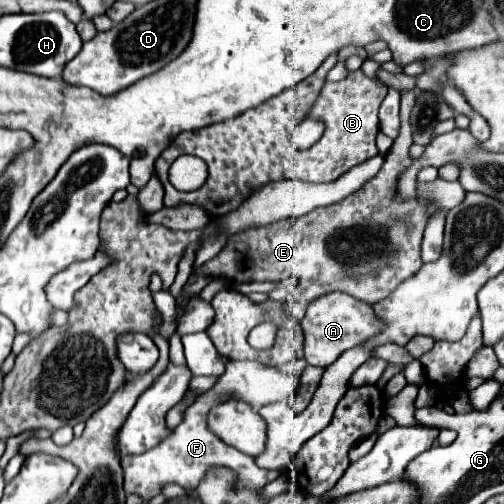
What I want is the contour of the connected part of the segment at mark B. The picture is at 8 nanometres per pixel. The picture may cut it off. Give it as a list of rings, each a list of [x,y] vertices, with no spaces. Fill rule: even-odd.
[[[331,54],[331,58],[327,58],[309,78],[301,80],[289,90],[283,90],[279,96],[273,96],[257,108],[251,108],[235,118],[211,124],[207,128],[179,134],[155,162],[155,174],[165,188],[165,206],[171,208],[179,204],[197,204],[211,218],[225,216],[267,182],[277,182],[285,178],[303,182],[333,182],[349,168],[379,154],[375,146],[375,136],[379,130],[377,112],[383,98],[387,96],[387,86],[379,80],[367,78],[361,70],[349,72],[349,76],[341,82],[329,82],[329,120],[317,144],[313,144],[309,150],[299,152],[287,142],[291,130],[305,118],[307,110],[313,106],[325,82],[325,76],[335,66],[335,62],[337,56]],[[215,125],[219,131],[215,131]],[[183,152],[199,156],[207,162],[209,178],[199,190],[179,192],[169,183],[167,172],[173,160],[179,158]]]

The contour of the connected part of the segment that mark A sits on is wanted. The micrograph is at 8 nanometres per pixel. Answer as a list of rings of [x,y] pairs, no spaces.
[[[331,292],[321,298],[315,298],[307,306],[307,314],[301,320],[301,326],[303,326],[303,334],[305,334],[307,364],[327,368],[345,350],[355,348],[355,346],[367,342],[367,338],[373,338],[375,334],[379,334],[379,326],[383,326],[383,322],[379,322],[379,318],[375,318],[375,312],[371,310],[369,304],[357,300],[349,294],[343,294],[343,292]]]

